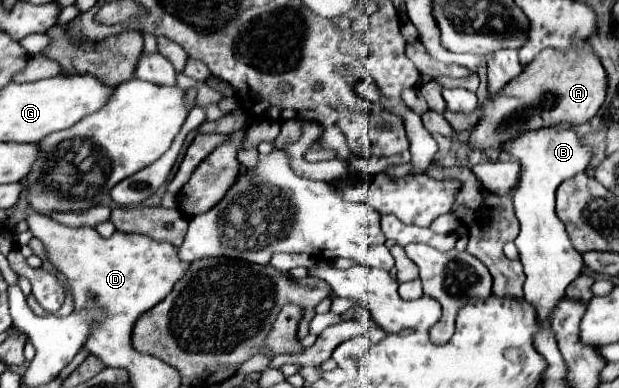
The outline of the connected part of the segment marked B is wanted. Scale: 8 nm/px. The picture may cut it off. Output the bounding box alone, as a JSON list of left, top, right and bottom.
[499,126,593,320]

